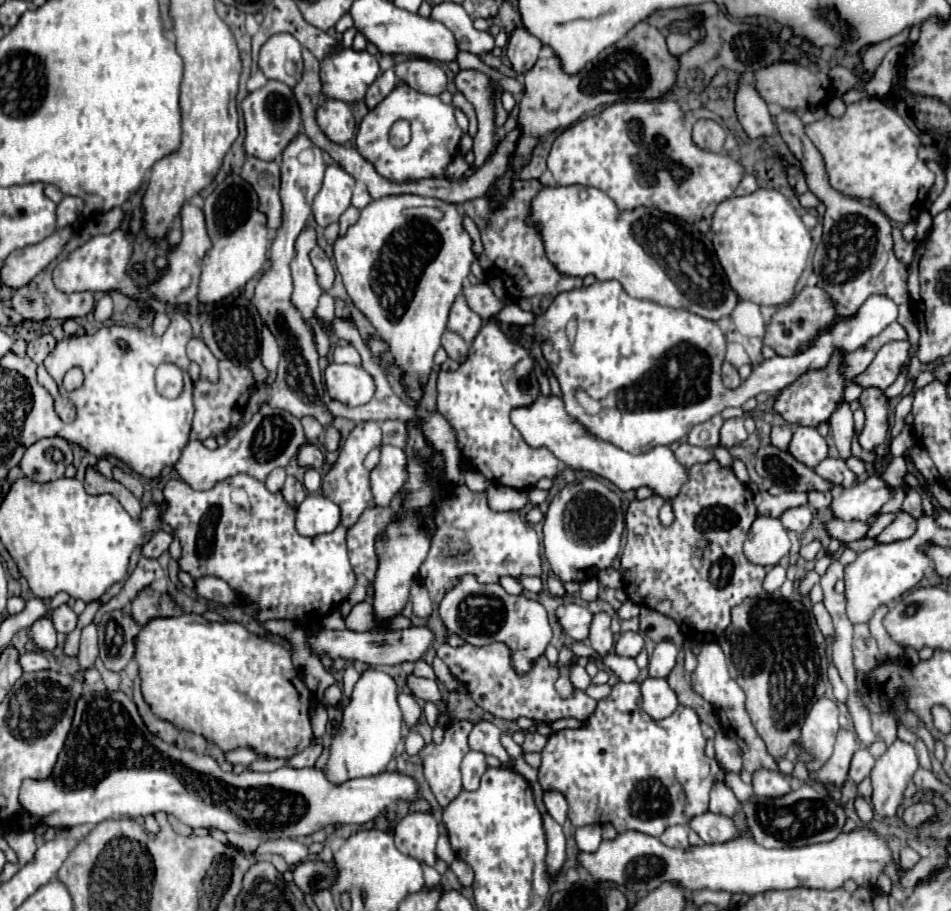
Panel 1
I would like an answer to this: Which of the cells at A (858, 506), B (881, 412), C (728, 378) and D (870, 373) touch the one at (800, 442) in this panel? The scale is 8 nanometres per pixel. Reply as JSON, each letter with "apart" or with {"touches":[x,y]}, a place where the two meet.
{"A":"apart","B":"apart","C":"apart","D":"apart"}

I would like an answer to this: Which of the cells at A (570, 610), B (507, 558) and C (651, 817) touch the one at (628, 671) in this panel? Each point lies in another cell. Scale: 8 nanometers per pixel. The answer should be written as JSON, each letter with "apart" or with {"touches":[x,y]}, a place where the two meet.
{"A":"apart","B":"apart","C":{"touches":[626,681]}}

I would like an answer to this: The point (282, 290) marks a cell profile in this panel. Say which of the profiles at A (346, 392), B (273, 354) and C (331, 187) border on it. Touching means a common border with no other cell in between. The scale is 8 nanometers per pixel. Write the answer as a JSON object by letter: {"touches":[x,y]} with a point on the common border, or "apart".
{"A":{"touches":[325,386]},"B":{"touches":[279,352]},"C":{"touches":[319,190]}}

